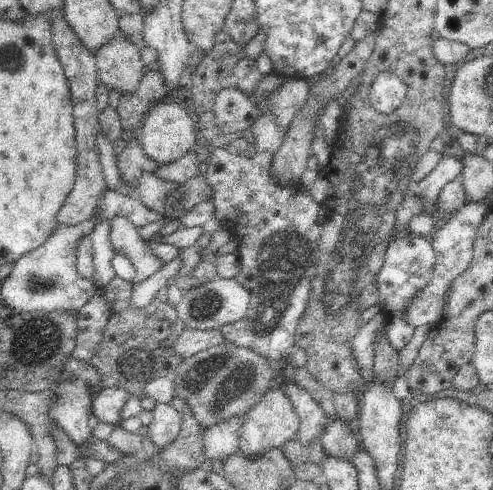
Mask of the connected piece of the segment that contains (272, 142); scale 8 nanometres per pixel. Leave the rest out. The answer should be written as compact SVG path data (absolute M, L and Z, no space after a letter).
M266 110L266 112L262 112L260 118L256 118L256 122L252 123L250 130L257 150L268 150L270 154L274 155L280 150L280 146L286 138L286 132L280 130L276 122L278 122L278 116L272 114L270 110Z

